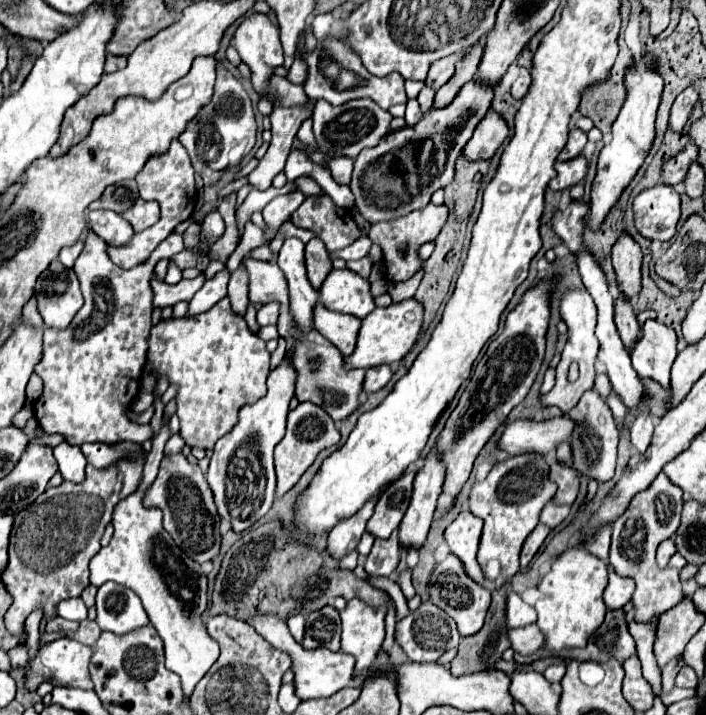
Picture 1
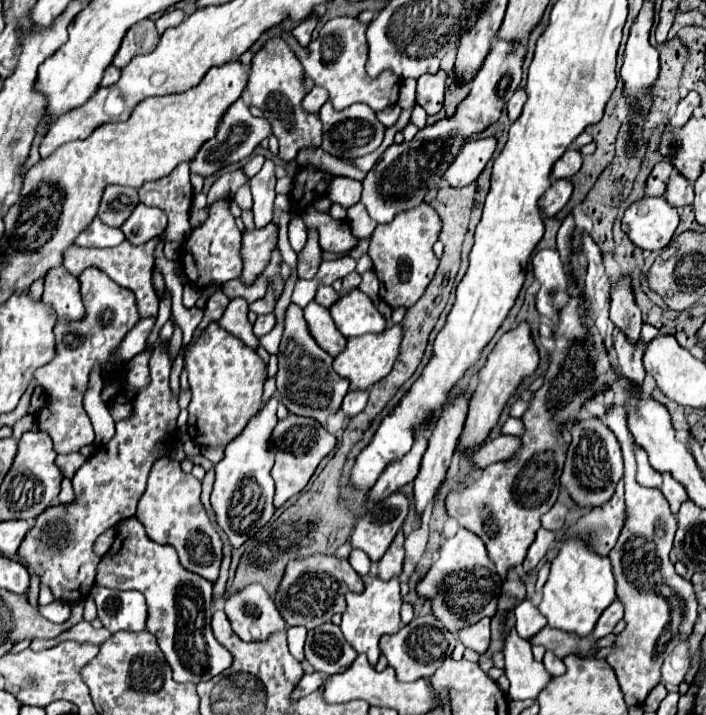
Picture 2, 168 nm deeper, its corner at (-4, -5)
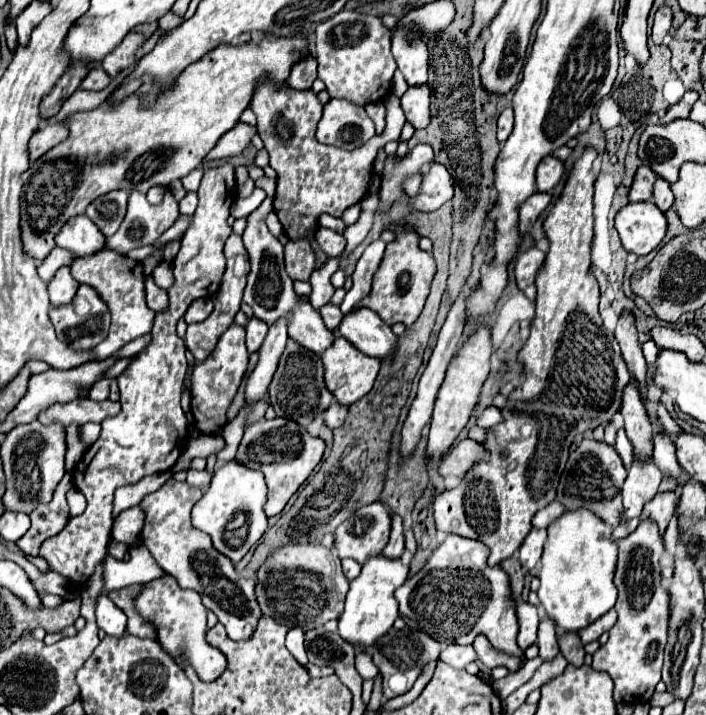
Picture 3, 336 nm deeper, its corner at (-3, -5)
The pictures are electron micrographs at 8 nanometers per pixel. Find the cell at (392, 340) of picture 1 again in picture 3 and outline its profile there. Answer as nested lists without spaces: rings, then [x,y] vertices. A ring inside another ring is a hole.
[[[335,335],[333,347],[325,349],[323,353],[319,353],[319,359],[323,361],[323,369],[325,369],[325,387],[333,393],[335,401],[339,405],[353,405],[355,401],[359,401],[361,397],[365,397],[371,387],[373,381],[377,377],[377,371],[381,367],[381,363],[377,363],[377,359],[369,359],[365,355],[361,355],[361,351],[357,351],[347,339],[343,339],[341,335]]]

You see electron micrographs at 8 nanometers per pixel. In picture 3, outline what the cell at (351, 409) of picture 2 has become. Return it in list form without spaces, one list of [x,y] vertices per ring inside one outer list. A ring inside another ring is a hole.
[[[331,403],[331,405],[323,411],[323,419],[325,419],[325,425],[327,425],[329,429],[341,427],[341,423],[345,421],[345,415],[347,415],[347,407],[341,407],[339,403]]]

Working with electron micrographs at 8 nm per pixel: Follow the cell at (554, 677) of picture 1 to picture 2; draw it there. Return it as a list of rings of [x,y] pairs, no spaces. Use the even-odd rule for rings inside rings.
[[[546,651],[546,655],[544,655],[544,667],[546,667],[546,671],[548,671],[552,677],[562,675],[562,673],[566,671],[562,659],[558,659],[558,657],[556,657],[554,653],[550,653],[550,651]]]

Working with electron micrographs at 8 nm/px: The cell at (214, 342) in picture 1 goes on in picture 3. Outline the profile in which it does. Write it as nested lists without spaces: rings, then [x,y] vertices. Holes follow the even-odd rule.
[[[231,325],[219,339],[213,355],[205,359],[205,363],[197,363],[193,371],[193,391],[191,391],[191,411],[195,417],[195,427],[201,433],[213,433],[225,423],[225,413],[241,385],[243,373],[247,369],[249,353],[245,347],[245,327]]]

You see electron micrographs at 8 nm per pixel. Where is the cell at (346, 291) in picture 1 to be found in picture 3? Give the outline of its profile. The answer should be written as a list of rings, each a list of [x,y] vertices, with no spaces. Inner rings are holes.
[[[369,309],[347,313],[341,321],[339,335],[353,343],[363,355],[375,357],[379,361],[393,357],[397,347],[397,337],[393,335],[391,327]]]

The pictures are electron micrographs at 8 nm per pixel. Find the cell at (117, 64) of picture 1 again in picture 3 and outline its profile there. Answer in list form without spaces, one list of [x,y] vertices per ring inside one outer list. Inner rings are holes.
[[[97,65],[95,69],[89,71],[89,75],[83,79],[81,89],[89,89],[89,91],[103,91],[107,85],[111,83],[109,75],[103,71],[101,65]]]

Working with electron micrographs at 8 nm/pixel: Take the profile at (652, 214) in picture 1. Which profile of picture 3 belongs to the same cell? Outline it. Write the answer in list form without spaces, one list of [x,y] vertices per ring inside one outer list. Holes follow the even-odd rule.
[[[629,203],[615,217],[623,247],[635,255],[649,255],[665,237],[667,221],[653,203]]]

